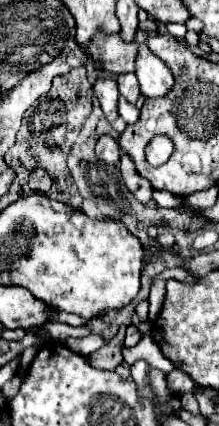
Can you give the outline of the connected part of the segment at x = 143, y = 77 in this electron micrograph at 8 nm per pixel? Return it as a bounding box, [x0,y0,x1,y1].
[136,44,174,98]

